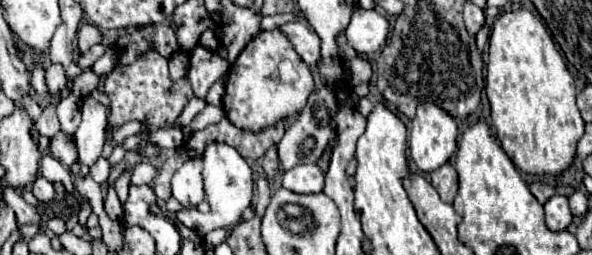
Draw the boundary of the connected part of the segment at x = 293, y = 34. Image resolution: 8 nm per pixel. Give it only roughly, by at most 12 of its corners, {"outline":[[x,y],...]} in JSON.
{"outline":[[301,22],[281,26],[293,48],[317,68],[323,64],[321,40]]}

